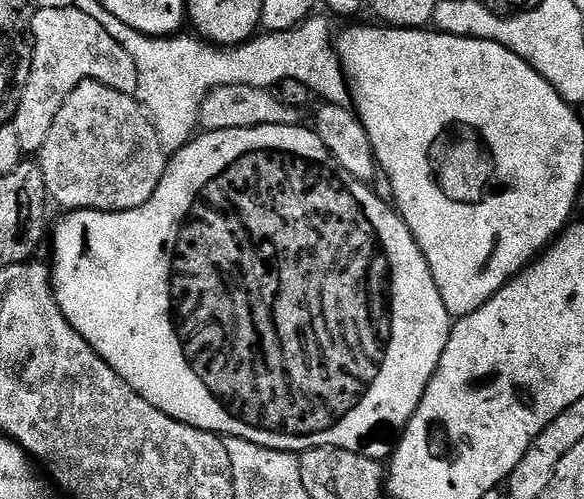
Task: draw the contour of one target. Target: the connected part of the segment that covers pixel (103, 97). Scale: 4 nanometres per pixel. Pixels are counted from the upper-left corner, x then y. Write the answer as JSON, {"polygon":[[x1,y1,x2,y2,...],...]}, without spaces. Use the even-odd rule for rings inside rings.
{"polygon":[[84,81,79,83,79,87,75,87,75,91,71,91,71,95,67,95,67,103,59,107,59,115,55,115,55,123,51,123,51,131,47,131,47,139,39,151,39,164,45,180,45,192,51,198,52,204,54,201,55,204,62,205,62,210,98,209,104,213,122,213,135,207,143,207,143,203,147,203,147,199,155,195,155,187,159,187,165,174,167,154,159,143,159,135,155,131,153,120,149,118,149,112,141,106,134,94,115,91,115,87,107,87,98,81]]}

